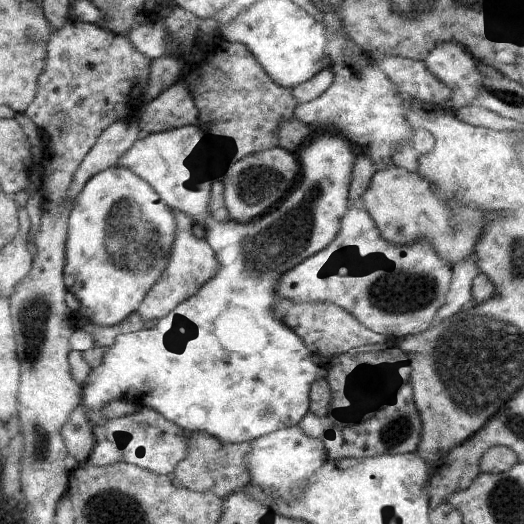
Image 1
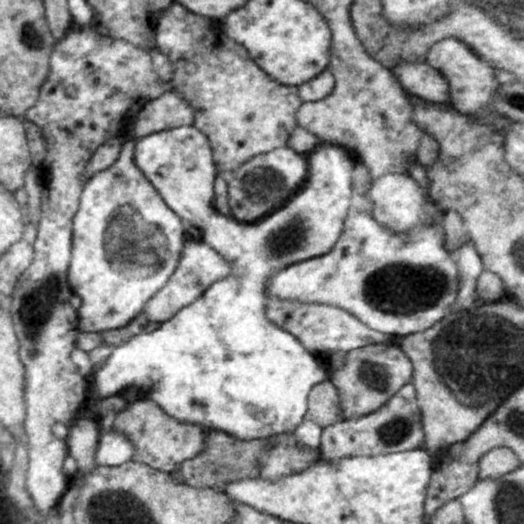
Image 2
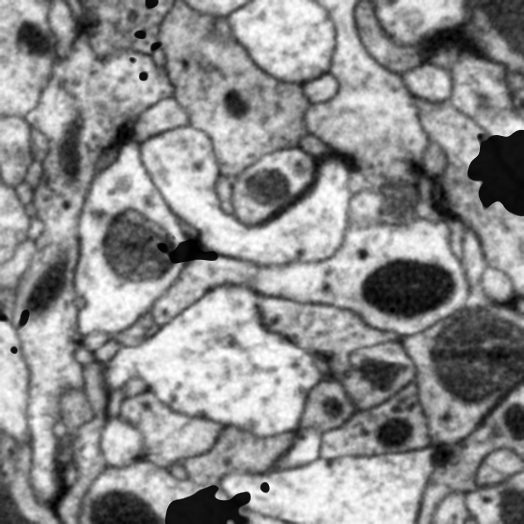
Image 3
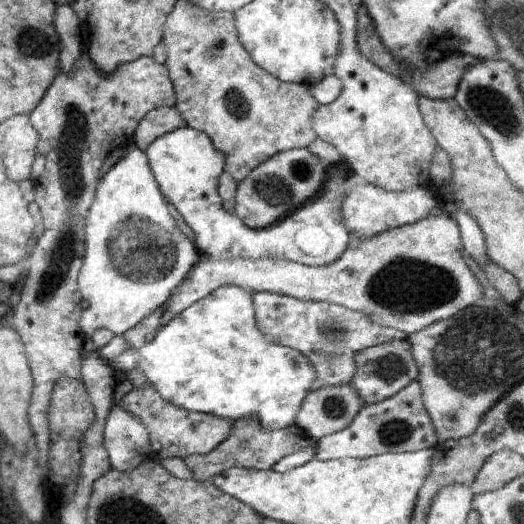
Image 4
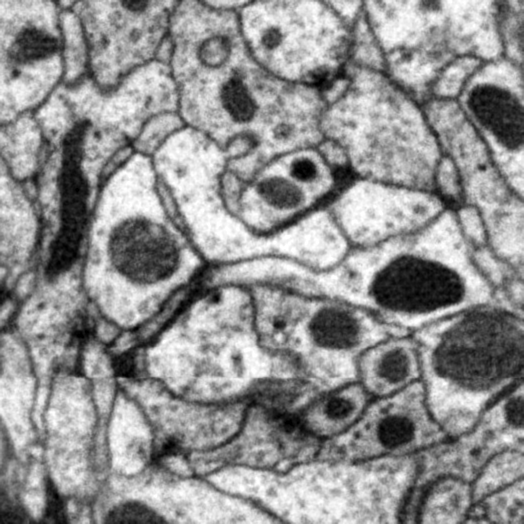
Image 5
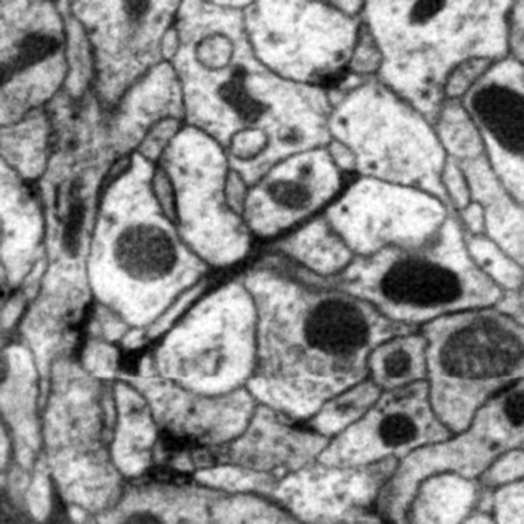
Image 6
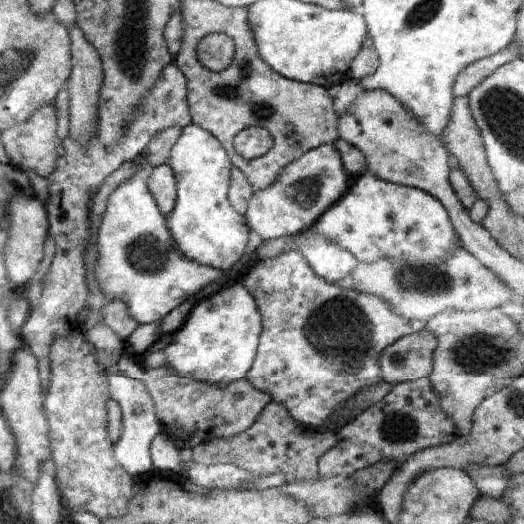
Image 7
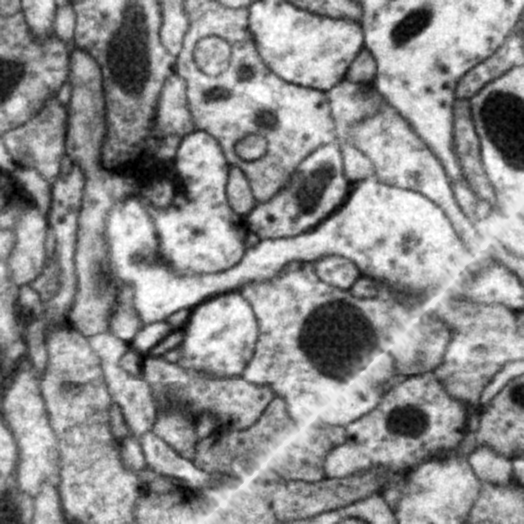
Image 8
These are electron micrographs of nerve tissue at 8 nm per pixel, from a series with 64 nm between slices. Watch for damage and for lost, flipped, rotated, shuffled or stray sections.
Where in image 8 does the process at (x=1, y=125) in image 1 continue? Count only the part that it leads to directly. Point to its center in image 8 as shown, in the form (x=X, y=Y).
(x=41, y=144)

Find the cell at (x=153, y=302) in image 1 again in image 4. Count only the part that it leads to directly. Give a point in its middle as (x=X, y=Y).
(x=409, y=278)

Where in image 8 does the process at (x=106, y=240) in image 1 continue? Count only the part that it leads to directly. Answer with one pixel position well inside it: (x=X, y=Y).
(x=394, y=236)

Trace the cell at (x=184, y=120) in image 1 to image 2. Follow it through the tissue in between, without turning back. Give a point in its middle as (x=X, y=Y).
(x=171, y=111)

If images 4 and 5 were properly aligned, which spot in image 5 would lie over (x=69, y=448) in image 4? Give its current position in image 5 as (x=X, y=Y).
(x=69, y=448)

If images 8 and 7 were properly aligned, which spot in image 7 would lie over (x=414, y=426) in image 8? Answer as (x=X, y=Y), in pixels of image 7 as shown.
(x=410, y=430)

